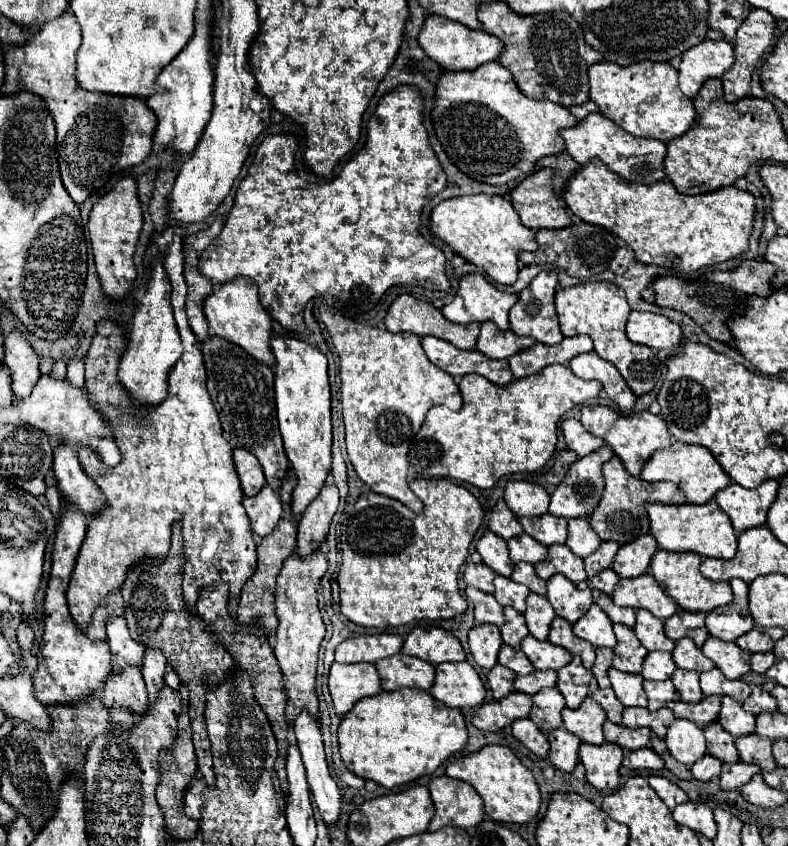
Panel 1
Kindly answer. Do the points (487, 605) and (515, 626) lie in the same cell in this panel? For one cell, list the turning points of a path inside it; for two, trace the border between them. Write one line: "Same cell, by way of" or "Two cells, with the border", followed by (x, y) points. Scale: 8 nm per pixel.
Two cells, with the border (499, 628), (501, 627), (501, 624), (504, 624), (505, 621), (503, 607)

